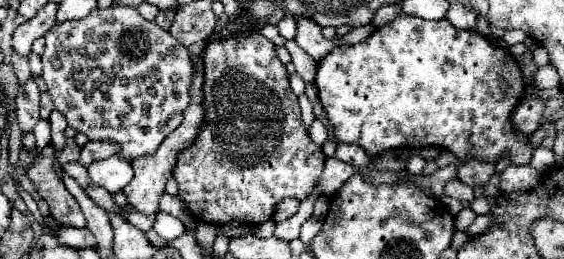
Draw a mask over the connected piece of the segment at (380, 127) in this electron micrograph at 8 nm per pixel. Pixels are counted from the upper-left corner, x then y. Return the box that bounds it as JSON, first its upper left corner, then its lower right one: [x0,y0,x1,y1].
[315,16,533,164]

